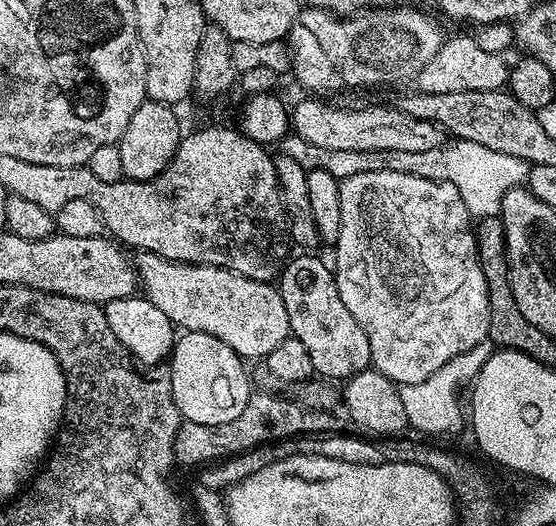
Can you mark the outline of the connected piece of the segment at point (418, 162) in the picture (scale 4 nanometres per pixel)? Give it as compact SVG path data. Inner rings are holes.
M288 134L282 137L280 141L279 152L280 155L299 162L299 166L303 166L308 173L314 172L317 168L322 168L327 170L327 174L331 174L336 180L340 181L346 180L351 174L363 174L367 170L399 170L407 174L415 174L419 178L442 180L451 186L455 186L455 190L459 190L470 216L474 218L498 215L503 206L505 195L512 188L522 187L528 181L531 167L528 162L519 160L516 156L499 154L495 150L487 150L487 146L479 146L475 142L459 139L454 139L452 142L446 143L435 150L423 150L422 152L404 152L403 150L375 150L374 152L368 152L367 150L323 150L319 146L311 146L311 142L307 142L305 138L299 138L295 134Z

